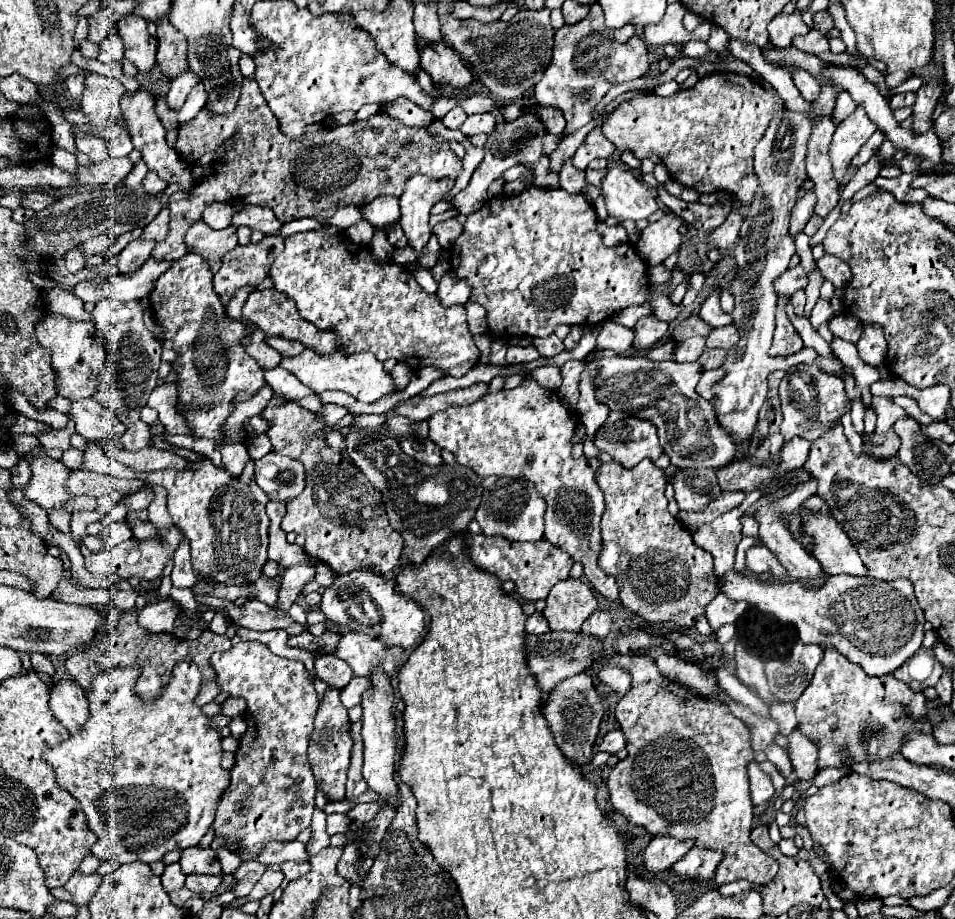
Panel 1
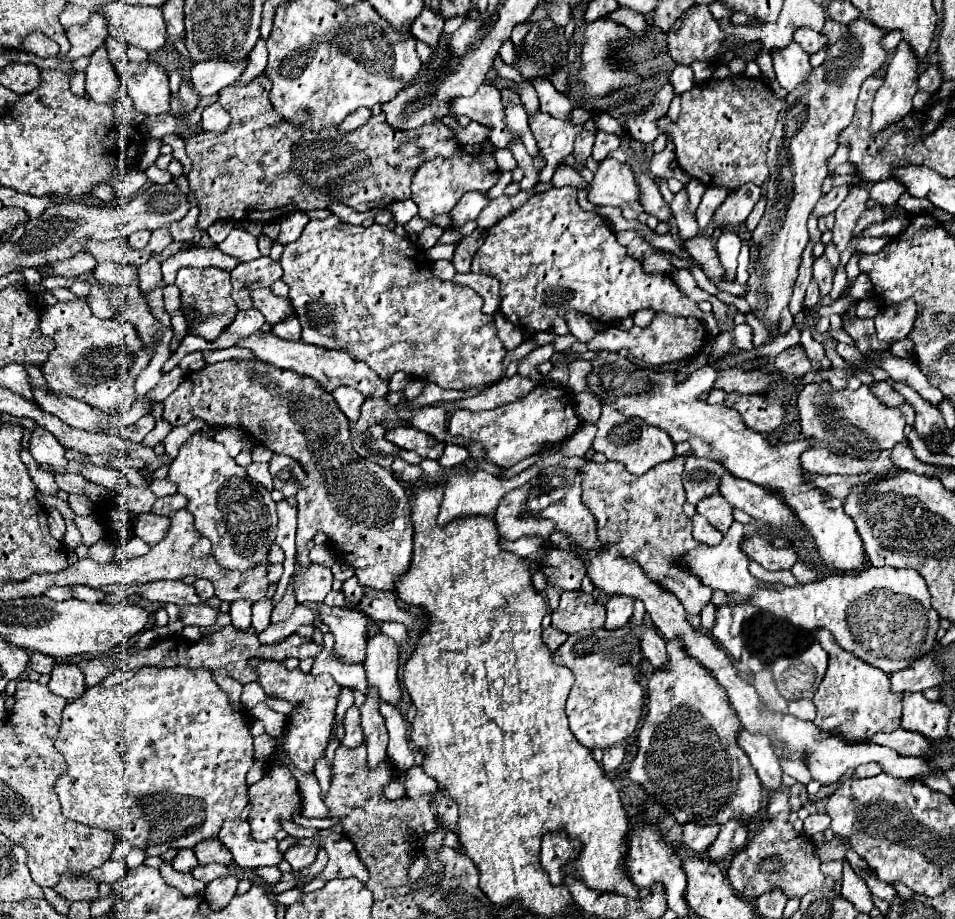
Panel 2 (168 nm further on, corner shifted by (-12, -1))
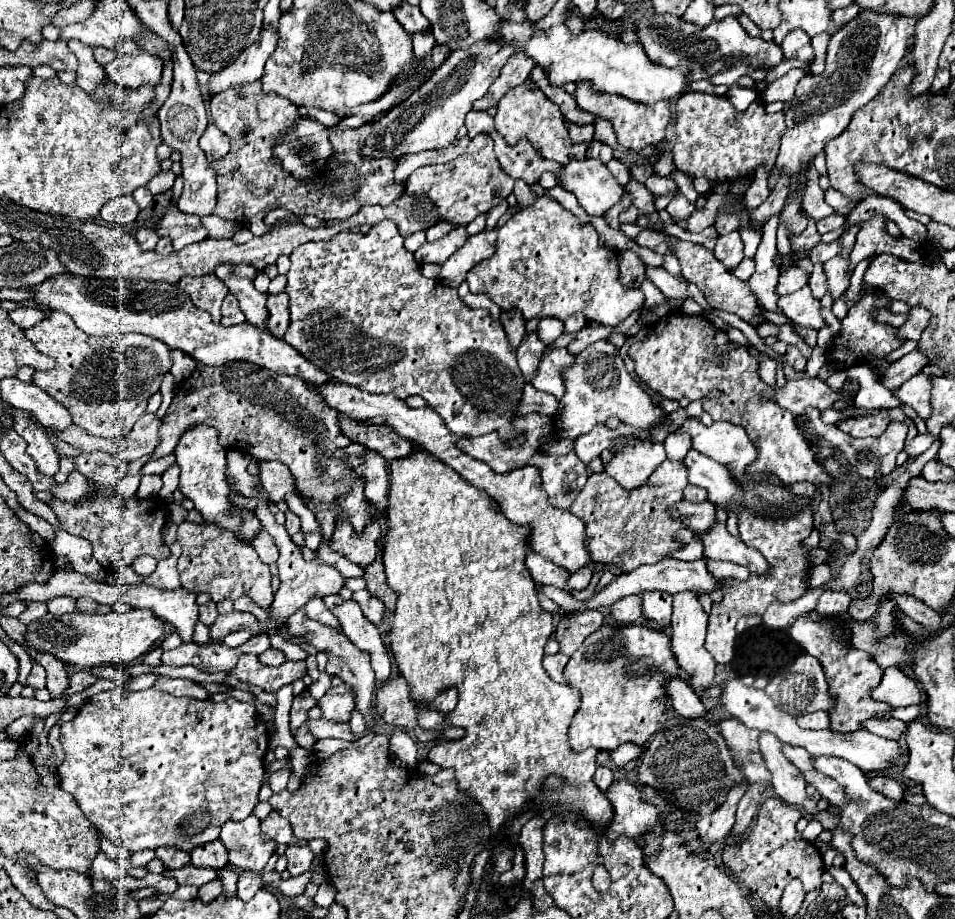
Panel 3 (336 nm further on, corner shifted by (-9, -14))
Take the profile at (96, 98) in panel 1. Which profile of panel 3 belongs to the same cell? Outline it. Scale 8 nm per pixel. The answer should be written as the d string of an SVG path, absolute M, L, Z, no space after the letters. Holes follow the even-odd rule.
M69 40L67 42L69 50L75 54L79 66L77 66L77 86L83 88L87 94L91 94L97 84L101 84L101 80L105 80L105 68L99 66L93 58L93 50L91 46L85 46L79 40Z

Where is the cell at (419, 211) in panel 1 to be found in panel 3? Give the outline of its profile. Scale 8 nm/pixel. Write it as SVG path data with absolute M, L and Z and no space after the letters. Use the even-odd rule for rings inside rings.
M477 134L471 144L467 146L465 154L457 156L455 160L447 164L437 164L437 166L423 166L415 170L407 184L405 190L409 194L427 194L431 202L437 206L441 218L445 222L455 222L455 224L469 224L475 220L479 214L489 212L493 206L503 202L511 192L513 192L515 180L509 178L493 152L493 138L489 134Z

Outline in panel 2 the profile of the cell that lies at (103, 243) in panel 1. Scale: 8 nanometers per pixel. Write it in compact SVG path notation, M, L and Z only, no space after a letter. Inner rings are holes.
M82 251L66 261L58 261L58 263L52 263L50 269L54 275L70 275L70 277L82 277L82 275L88 275L96 265L96 259L88 253L88 251Z

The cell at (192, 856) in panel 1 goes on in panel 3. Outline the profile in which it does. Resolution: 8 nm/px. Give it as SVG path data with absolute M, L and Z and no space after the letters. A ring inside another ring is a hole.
M221 840L207 842L205 846L197 846L197 850L191 850L191 864L201 868L225 868L227 866L227 850Z

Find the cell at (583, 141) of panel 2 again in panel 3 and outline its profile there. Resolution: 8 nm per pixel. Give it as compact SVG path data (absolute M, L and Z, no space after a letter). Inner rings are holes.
M565 120L565 126L569 130L569 136L573 138L573 142L591 142L593 140L593 126L579 126L579 124L573 124L569 120Z

